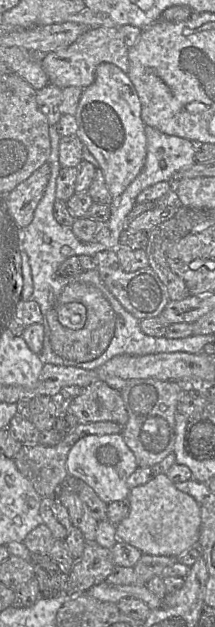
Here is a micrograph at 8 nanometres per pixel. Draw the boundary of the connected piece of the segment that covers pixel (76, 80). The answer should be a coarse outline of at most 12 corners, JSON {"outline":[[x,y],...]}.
{"outline":[[118,28],[88,30],[42,55],[49,84],[86,88],[97,66],[128,73]]}

